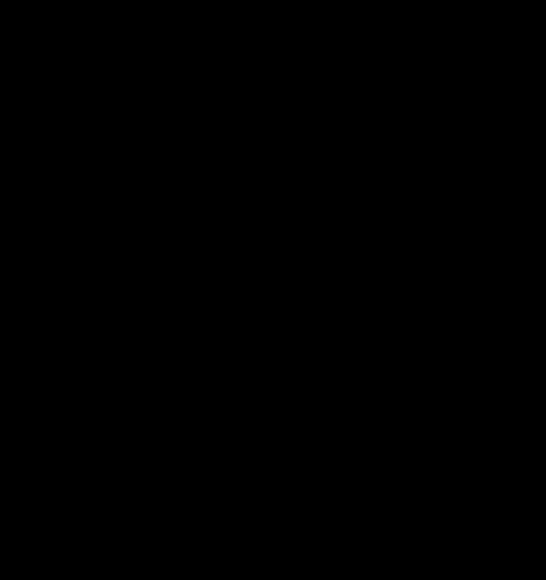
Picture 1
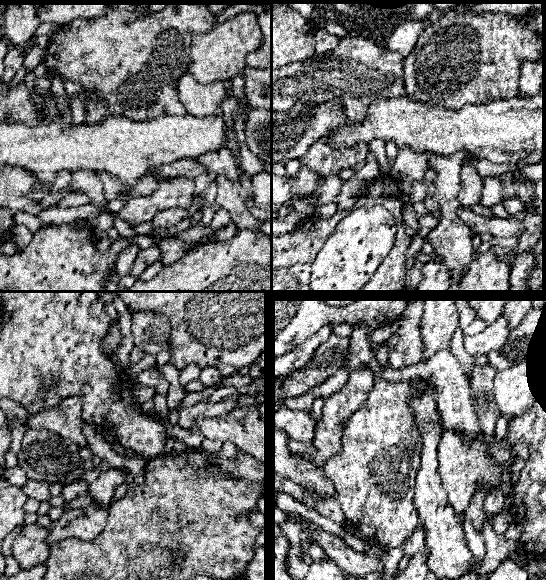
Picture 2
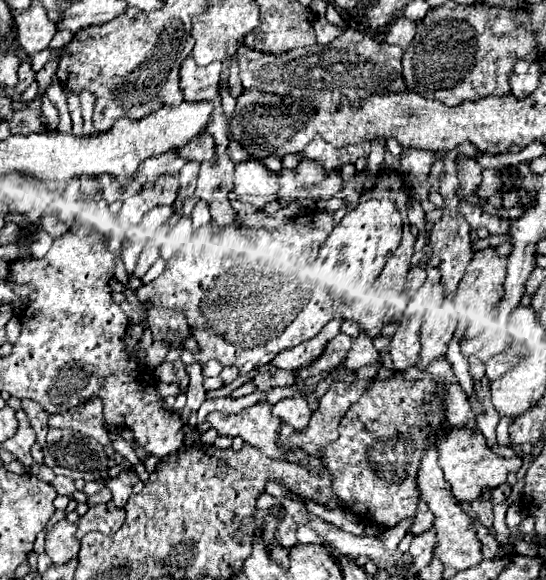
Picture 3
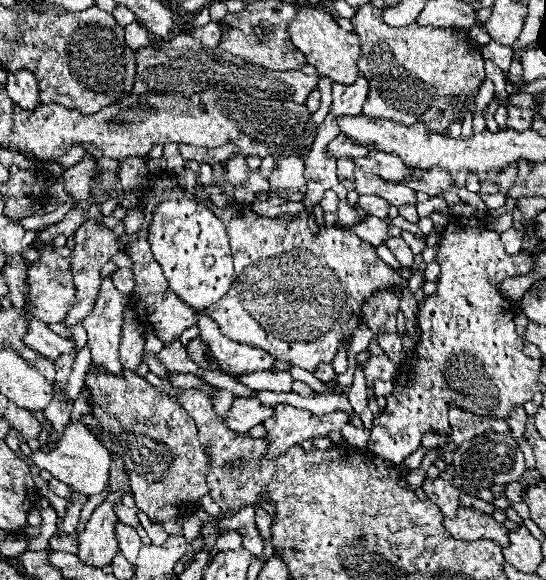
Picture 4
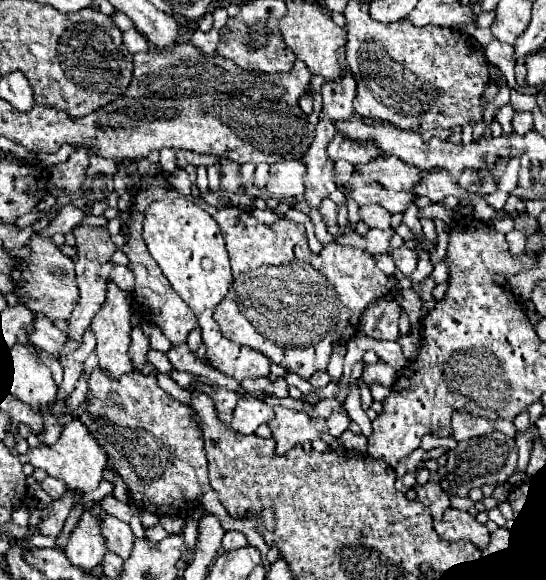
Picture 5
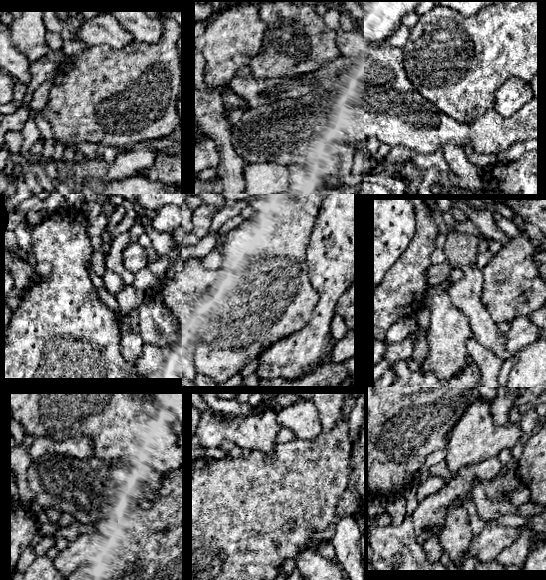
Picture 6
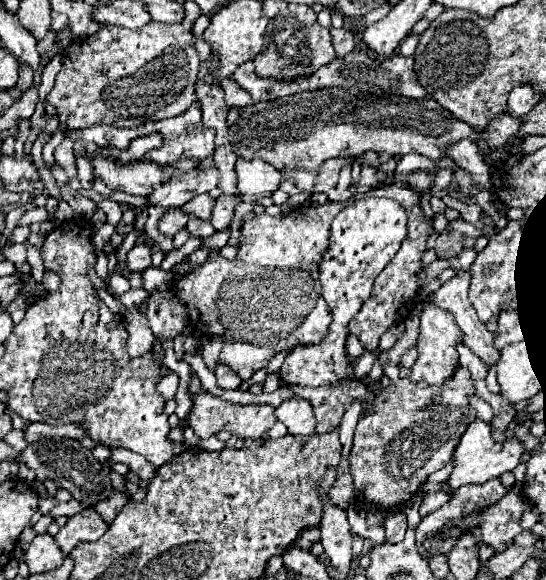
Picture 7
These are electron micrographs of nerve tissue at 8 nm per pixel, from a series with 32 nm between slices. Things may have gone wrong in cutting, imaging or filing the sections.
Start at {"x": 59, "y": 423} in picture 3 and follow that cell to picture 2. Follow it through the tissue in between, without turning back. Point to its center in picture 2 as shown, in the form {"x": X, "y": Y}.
{"x": 66, "y": 421}

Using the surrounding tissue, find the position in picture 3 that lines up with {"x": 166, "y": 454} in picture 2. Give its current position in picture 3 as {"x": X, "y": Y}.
{"x": 180, "y": 451}

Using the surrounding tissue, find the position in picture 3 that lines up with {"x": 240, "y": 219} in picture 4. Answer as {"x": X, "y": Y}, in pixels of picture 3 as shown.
{"x": 311, "y": 224}

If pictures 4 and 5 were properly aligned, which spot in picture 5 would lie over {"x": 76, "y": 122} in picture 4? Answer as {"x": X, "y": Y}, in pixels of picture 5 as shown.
{"x": 68, "y": 121}

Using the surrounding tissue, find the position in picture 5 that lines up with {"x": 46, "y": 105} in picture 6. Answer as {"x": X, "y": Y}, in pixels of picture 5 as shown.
{"x": 492, "y": 87}

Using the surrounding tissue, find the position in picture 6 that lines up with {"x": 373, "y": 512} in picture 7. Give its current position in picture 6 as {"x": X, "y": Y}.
{"x": 375, "y": 497}

